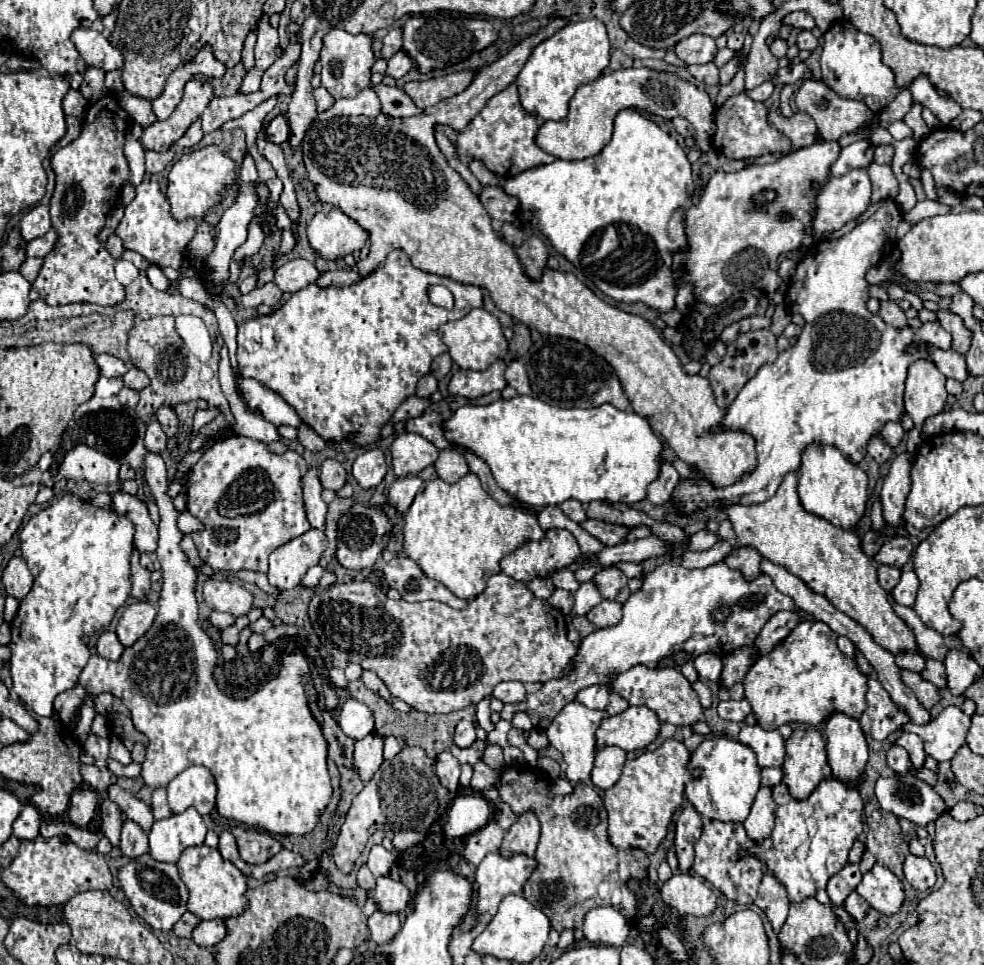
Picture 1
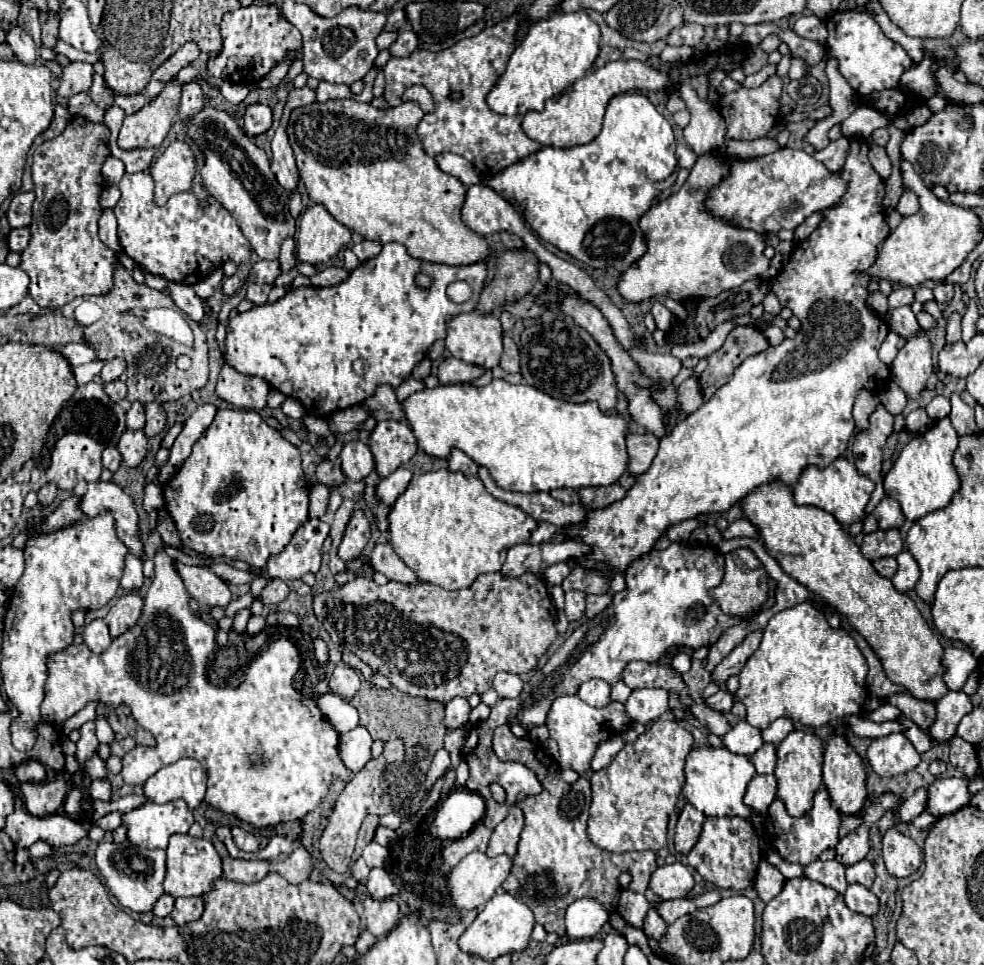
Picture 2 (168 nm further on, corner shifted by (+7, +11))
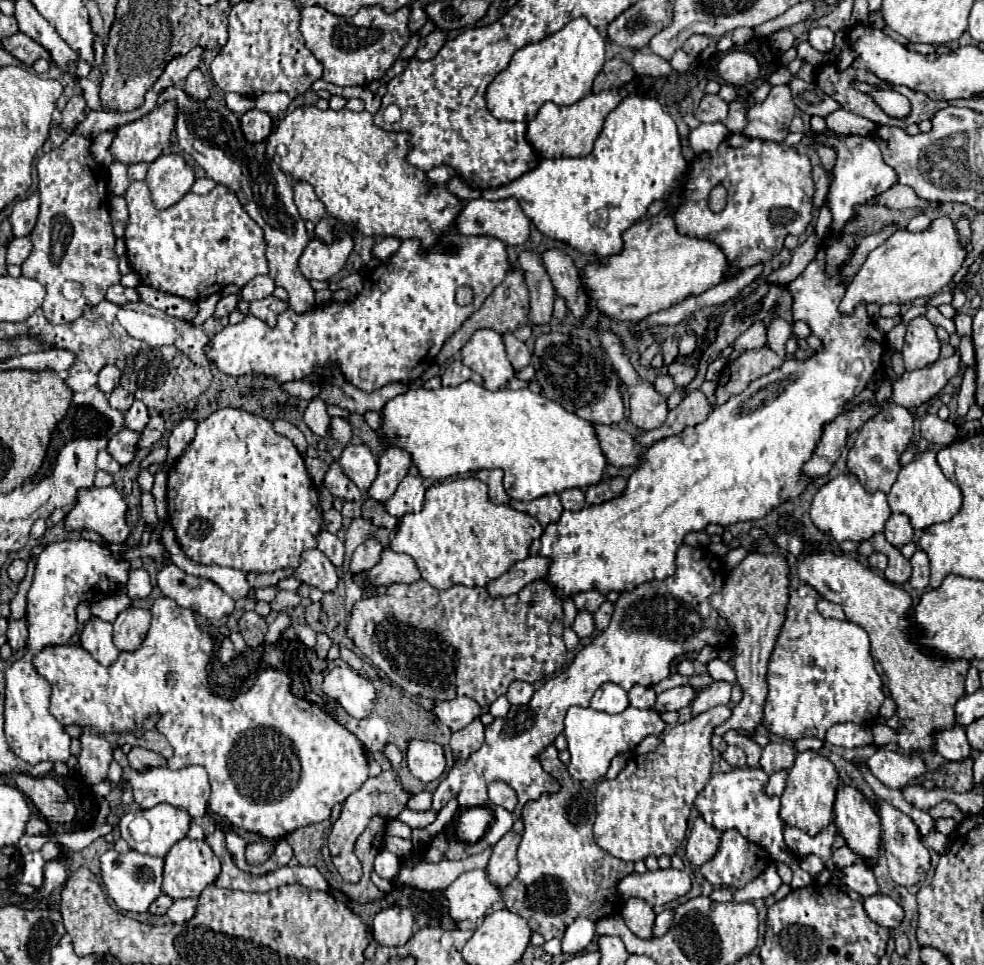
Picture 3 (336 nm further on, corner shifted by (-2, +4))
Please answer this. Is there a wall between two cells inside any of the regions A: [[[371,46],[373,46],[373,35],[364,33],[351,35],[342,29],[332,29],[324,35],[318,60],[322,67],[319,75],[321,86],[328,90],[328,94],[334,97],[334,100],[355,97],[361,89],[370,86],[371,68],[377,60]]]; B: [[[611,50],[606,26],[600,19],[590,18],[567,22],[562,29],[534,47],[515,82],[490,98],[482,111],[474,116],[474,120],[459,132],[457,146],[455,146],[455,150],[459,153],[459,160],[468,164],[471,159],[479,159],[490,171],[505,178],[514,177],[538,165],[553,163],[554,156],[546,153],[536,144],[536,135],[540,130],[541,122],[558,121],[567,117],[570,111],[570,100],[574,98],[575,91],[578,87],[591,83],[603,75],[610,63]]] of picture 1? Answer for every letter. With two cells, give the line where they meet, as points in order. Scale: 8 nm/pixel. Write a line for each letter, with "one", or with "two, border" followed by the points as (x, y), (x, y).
A: one
B: two, border (514, 82), (517, 86), (521, 105), (541, 121)

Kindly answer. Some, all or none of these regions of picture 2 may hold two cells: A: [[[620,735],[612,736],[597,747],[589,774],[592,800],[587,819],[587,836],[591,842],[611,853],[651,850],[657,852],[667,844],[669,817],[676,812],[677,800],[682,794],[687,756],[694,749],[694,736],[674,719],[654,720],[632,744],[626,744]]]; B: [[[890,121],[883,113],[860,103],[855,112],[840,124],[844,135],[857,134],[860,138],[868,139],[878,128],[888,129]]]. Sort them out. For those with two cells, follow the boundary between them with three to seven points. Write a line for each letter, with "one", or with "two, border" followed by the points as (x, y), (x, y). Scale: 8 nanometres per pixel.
A: two, border (625, 743), (609, 763), (591, 772)
B: one

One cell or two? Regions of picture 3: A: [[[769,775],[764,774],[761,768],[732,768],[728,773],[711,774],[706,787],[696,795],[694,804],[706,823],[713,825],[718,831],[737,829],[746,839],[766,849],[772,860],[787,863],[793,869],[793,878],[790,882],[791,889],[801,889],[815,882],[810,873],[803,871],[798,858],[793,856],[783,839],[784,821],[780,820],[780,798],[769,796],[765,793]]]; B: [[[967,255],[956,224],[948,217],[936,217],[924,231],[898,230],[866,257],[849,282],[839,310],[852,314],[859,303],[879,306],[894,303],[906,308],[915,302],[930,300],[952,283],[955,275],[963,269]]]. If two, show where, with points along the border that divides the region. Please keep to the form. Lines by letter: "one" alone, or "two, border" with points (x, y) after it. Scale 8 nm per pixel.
A: one
B: one

